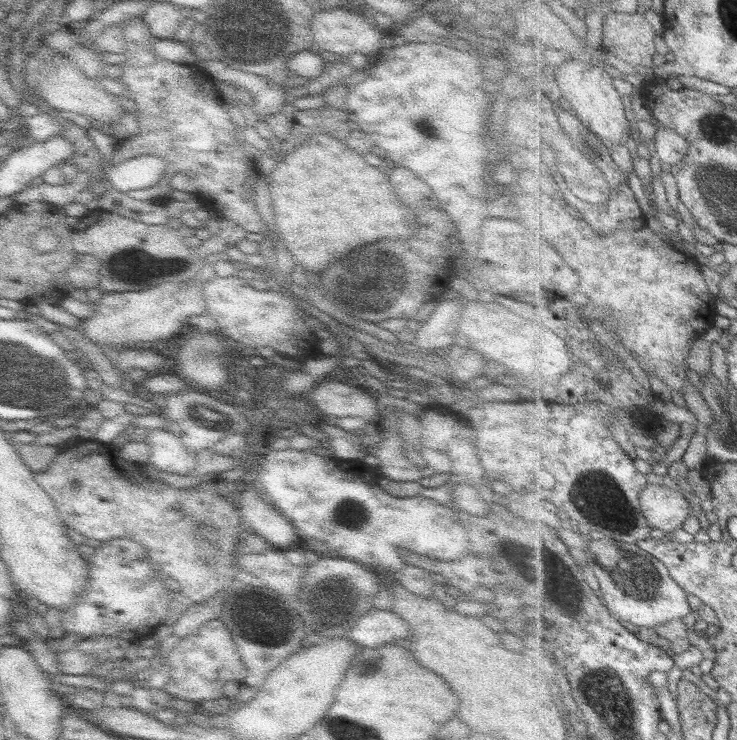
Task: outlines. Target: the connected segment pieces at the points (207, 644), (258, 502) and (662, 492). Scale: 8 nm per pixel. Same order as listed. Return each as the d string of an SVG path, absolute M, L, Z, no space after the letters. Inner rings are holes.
M219 618L206 622L198 632L186 639L180 639L176 647L165 656L165 662L170 665L170 680L164 688L166 696L175 696L195 705L205 700L222 698L227 682L242 684L249 672L238 653L231 631Z
M254 483L248 484L246 488L248 490L244 490L244 494L240 498L240 506L238 506L246 528L263 536L273 544L274 548L282 551L290 549L288 548L290 544L300 544L301 540L296 527L271 503L261 489Z
M664 484L647 485L641 496L641 503L643 504L644 514L657 534L673 533L674 530L684 528L686 520L692 516L692 506L690 506L684 490L674 490Z

